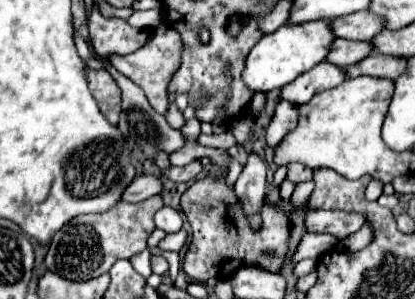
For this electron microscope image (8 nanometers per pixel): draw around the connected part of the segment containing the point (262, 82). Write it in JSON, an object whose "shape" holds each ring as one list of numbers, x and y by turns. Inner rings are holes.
{"shape":[[317,19,307,23,285,23,275,33,265,35,249,53,243,81,253,91,271,91,277,87,283,87,295,81,299,75,311,71,315,65,319,65,331,51,331,43,335,41,335,33,331,31,329,19]]}

